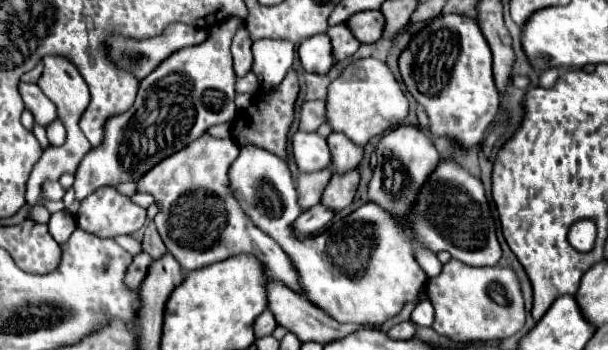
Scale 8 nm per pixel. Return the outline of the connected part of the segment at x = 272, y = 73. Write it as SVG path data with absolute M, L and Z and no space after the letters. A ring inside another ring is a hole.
M254 40L254 66L252 72L258 76L262 92L270 92L278 86L294 60L294 44L290 40Z

